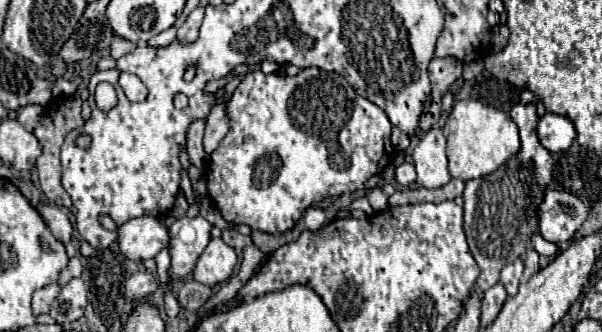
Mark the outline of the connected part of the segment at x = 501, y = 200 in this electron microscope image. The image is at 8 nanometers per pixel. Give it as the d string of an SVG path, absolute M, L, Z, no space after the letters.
M515 104L511 108L511 118L519 128L521 150L505 164L505 178L501 168L485 178L465 182L465 234L469 250L481 268L477 278L477 288L481 292L489 290L499 282L499 272L505 264L515 258L525 258L525 240L537 232L537 206L543 200L543 192L551 182L553 158L537 138L537 110L535 104Z

